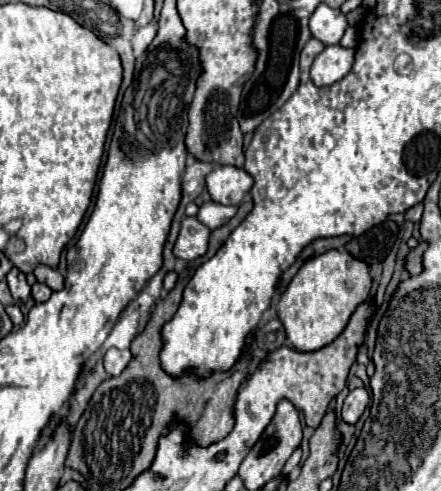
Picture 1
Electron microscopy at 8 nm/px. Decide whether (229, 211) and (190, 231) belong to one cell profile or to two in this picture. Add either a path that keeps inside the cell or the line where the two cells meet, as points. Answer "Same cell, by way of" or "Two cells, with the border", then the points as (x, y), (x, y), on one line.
Two cells, with the border (196, 217), (203, 224), (205, 224), (205, 226), (207, 226), (209, 230), (212, 231)

